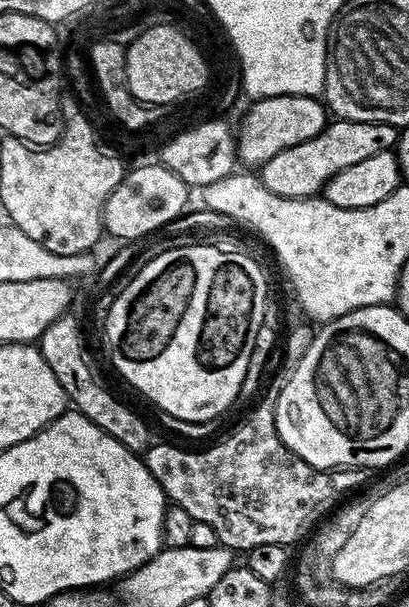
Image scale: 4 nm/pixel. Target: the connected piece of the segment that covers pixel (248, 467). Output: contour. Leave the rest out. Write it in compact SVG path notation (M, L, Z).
M270 396L255 408L254 415L231 438L207 450L185 450L170 442L155 441L147 448L144 461L167 499L173 505L184 508L194 521L209 524L216 531L219 543L235 552L248 552L260 544L293 547L293 542L317 520L318 514L324 513L341 494L356 489L367 474L362 468L317 470L312 468L312 464L300 460L300 456L293 454L276 432L274 398Z

